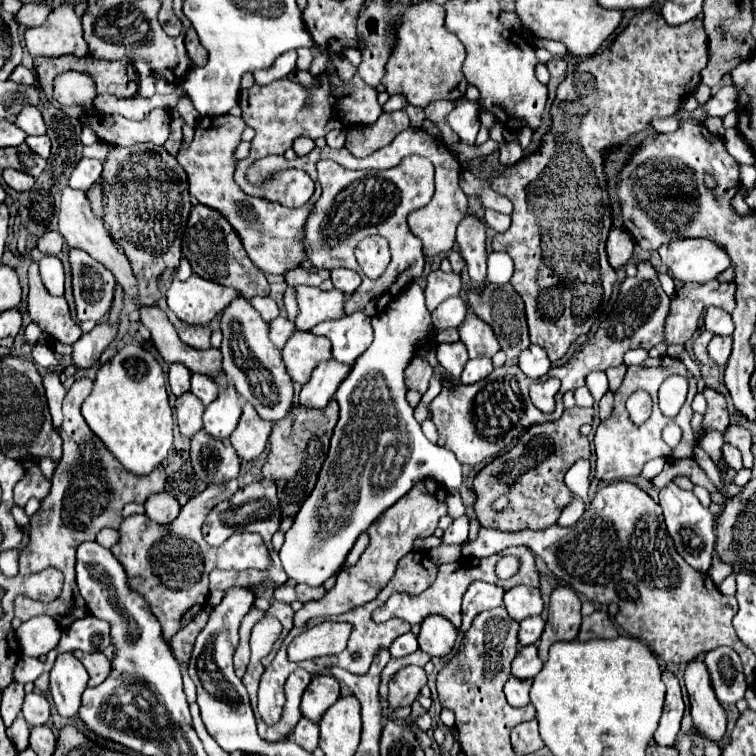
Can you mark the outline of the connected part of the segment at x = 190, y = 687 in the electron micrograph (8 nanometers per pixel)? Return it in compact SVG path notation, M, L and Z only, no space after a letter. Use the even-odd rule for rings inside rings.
M181 663L181 673L183 677L183 686L184 686L184 692L186 694L186 698L189 704L196 702L197 699L197 691L195 684L190 679L190 676L188 675L188 663Z

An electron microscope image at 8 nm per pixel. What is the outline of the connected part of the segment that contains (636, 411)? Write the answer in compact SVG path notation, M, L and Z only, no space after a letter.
M636 390L628 402L626 402L626 408L628 408L628 414L632 418L634 424L644 424L652 412L652 398L648 392L644 390Z

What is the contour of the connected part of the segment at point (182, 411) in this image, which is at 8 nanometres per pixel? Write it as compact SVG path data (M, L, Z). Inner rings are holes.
M186 392L176 400L176 420L180 434L186 438L192 438L200 428L202 428L202 414L204 414L204 404L192 396L192 392Z

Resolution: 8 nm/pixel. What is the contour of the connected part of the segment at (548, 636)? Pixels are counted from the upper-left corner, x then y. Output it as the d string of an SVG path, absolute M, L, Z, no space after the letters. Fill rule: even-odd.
M558 586L550 596L546 630L538 642L540 660L548 660L548 648L558 640L576 640L580 632L580 598L568 586Z

